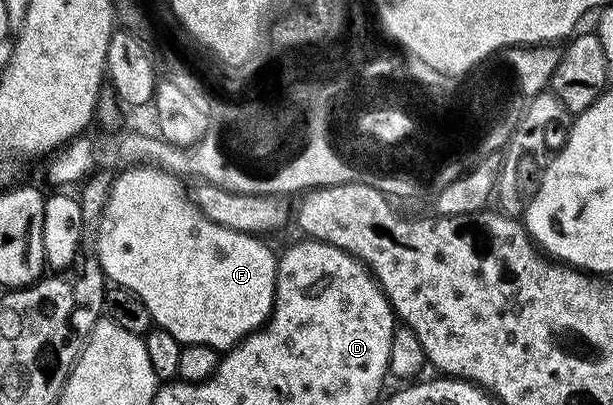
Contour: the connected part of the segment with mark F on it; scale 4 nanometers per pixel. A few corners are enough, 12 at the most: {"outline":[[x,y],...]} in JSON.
{"outline":[[115,176],[94,254],[182,345],[259,331],[278,255],[181,176]]}

